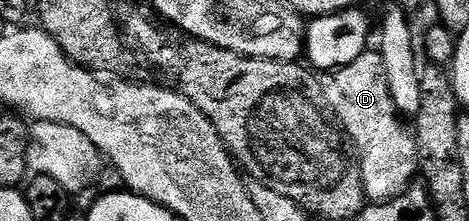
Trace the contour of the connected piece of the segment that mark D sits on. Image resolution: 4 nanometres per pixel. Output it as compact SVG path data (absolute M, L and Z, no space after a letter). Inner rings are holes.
M377 51L362 53L353 59L353 63L334 70L328 77L331 78L324 80L321 85L323 95L326 104L331 104L330 112L339 116L338 124L353 149L355 144L354 152L363 176L367 201L378 203L393 200L416 180L415 168L420 168L421 160L416 134L402 125L401 115L389 95L389 83L381 55Z

